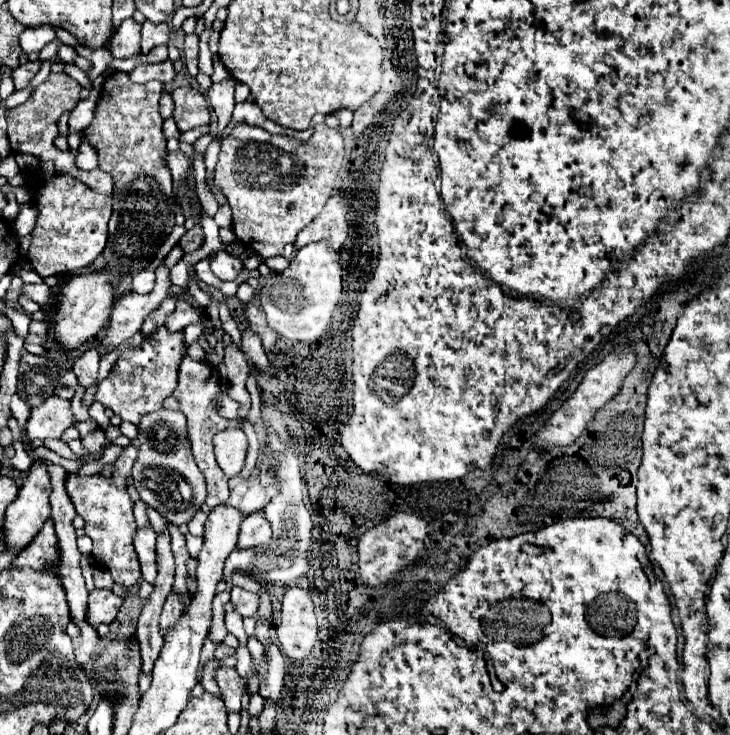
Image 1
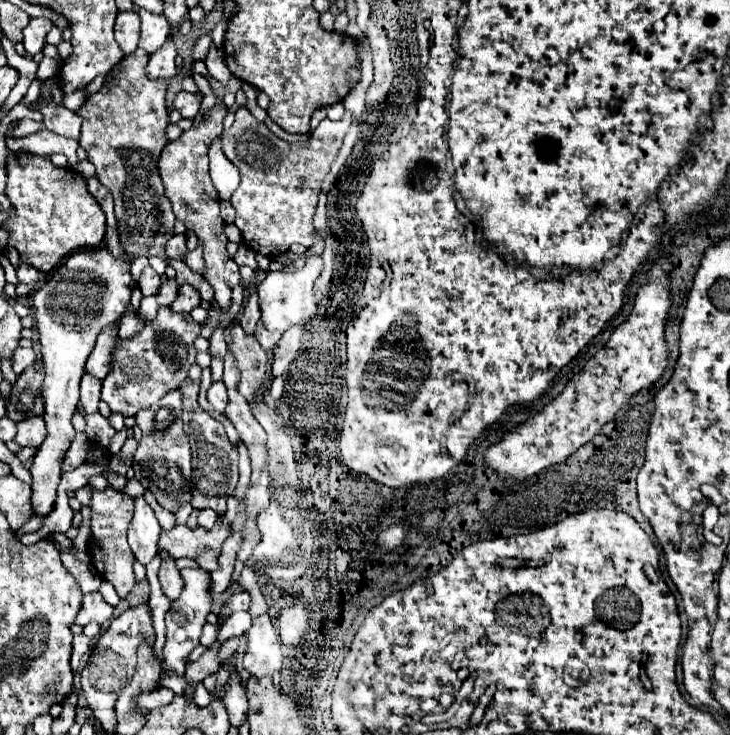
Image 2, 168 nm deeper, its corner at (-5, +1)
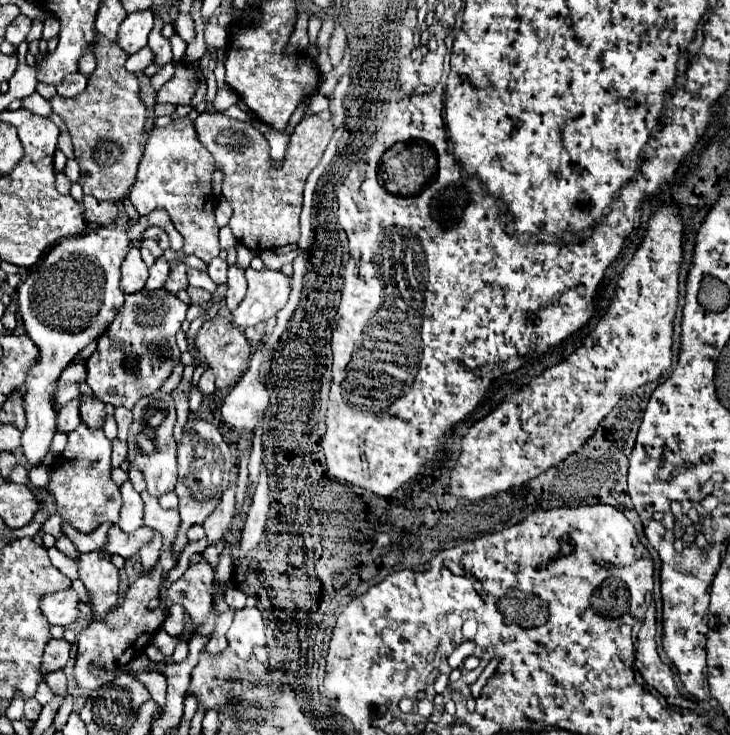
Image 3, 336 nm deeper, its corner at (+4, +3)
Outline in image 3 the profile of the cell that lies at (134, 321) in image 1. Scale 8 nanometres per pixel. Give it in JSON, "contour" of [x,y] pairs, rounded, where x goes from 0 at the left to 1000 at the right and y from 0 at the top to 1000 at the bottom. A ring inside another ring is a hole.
{"contour":[[[104,488],[99,497],[93,497],[82,513],[82,524],[77,532],[77,556],[90,551],[96,543],[110,540],[110,521],[118,518],[118,494],[112,488]]]}

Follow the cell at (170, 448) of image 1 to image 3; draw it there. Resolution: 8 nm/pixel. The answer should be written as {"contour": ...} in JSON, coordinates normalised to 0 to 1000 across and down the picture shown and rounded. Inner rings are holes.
{"contour":[[[214,532],[208,540],[192,543],[184,556],[184,573],[175,586],[175,624],[181,633],[186,633],[197,654],[203,660],[203,671],[208,676],[219,676],[241,663],[241,597],[236,592],[238,576],[241,576],[241,556],[233,535]]]}

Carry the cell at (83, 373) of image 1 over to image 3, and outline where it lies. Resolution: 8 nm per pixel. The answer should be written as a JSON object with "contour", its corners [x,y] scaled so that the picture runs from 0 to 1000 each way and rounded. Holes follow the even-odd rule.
{"contour":[[[99,543],[88,556],[79,559],[79,573],[77,573],[77,586],[96,589],[110,578],[110,546]]]}

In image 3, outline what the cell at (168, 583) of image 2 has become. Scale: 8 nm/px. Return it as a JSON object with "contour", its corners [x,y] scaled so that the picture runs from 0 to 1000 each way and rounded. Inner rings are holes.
{"contour":[[[214,725],[211,736],[205,736],[203,741],[197,741],[192,747],[192,761],[195,761],[195,769],[197,769],[200,780],[205,780],[211,774],[211,769],[216,766],[219,747],[222,747],[222,731],[219,731],[219,725]]]}

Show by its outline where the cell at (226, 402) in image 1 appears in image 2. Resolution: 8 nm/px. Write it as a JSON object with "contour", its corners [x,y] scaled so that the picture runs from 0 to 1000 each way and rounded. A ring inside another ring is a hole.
{"contour":[[[297,518],[286,527],[284,543],[292,551],[292,556],[297,556],[300,562],[308,559],[308,554],[311,554],[311,527],[305,524],[305,518]]]}

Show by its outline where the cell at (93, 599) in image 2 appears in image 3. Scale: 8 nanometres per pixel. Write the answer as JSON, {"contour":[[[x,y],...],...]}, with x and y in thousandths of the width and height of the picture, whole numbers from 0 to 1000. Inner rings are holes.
{"contour":[[[96,799],[90,804],[63,810],[55,820],[55,829],[68,845],[68,850],[99,850],[112,839],[110,820],[112,818],[107,807]]]}

